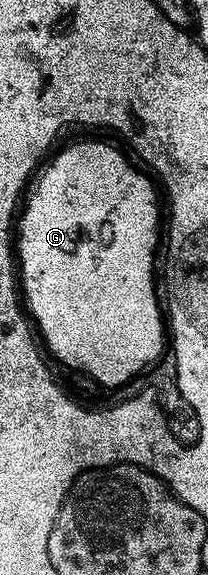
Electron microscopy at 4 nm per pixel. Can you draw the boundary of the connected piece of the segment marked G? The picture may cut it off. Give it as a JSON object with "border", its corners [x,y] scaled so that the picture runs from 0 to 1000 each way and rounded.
{"border":[[[375,252],[375,259],[337,259],[337,266],[298,266],[298,273],[260,280],[260,294],[221,301],[221,315],[202,315],[202,329],[183,329],[183,343],[144,350],[144,370],[125,370],[125,398],[106,398],[106,454],[125,454],[125,503],[144,503],[144,530],[163,530],[183,558],[202,558],[202,572],[221,572],[240,600],[260,600],[260,614],[279,614],[279,621],[317,621],[337,635],[433,642],[433,649],[452,649],[452,656],[490,656],[490,663],[587,663],[587,656],[625,656],[683,628],[721,628],[721,621],[760,614],[760,565],[788,557],[788,544],[769,536],[764,511],[760,517],[740,511],[740,431],[769,426],[769,414],[740,407],[745,346],[721,322],[702,322],[663,301],[625,301],[625,294],[606,294],[606,280],[587,280],[548,259],[510,259],[510,252]]]}

